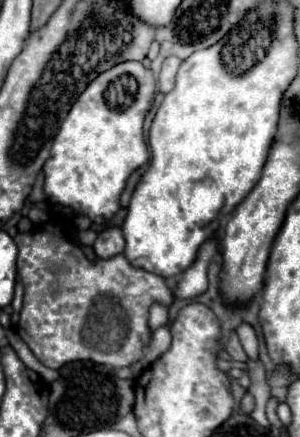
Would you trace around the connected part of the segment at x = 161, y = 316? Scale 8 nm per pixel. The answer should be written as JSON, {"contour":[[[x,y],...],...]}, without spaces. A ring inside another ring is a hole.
{"contour":[[[153,305],[153,307],[151,307],[151,317],[149,317],[151,329],[157,329],[159,325],[165,325],[167,321],[169,321],[169,317],[167,317],[167,307]]]}

